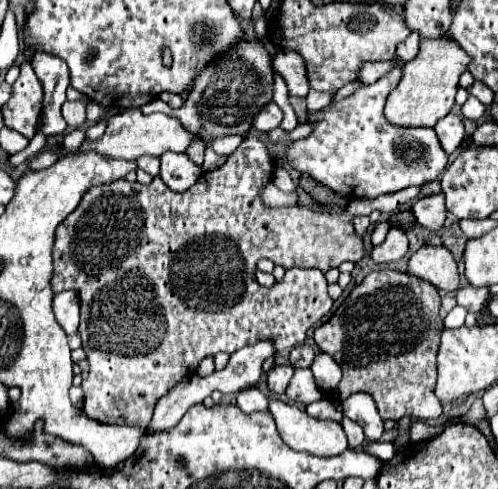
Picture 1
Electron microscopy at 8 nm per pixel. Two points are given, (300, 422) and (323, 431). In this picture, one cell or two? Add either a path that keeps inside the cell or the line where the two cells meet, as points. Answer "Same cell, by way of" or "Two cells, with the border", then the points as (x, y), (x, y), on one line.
Same cell, by way of (309, 435)

